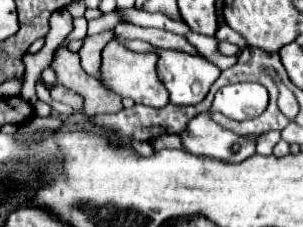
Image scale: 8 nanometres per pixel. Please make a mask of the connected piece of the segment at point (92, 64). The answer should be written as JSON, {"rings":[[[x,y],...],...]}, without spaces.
{"rings":[[[104,31],[98,35],[86,35],[82,39],[82,47],[78,51],[80,59],[82,59],[82,67],[86,69],[86,73],[98,77],[98,67],[100,67],[100,53],[104,49],[104,45],[112,39],[112,31]]]}

